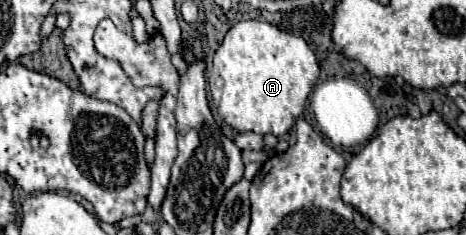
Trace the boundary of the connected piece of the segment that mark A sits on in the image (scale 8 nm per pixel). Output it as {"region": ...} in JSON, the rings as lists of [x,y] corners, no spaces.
{"region":[[[241,21],[229,29],[223,43],[213,55],[213,67],[209,71],[209,89],[217,113],[231,129],[235,129],[237,133],[253,131],[259,135],[273,133],[275,137],[279,137],[287,133],[295,125],[295,119],[305,111],[307,95],[311,93],[311,87],[315,85],[317,77],[319,63],[303,37],[285,33],[263,21]]]}

